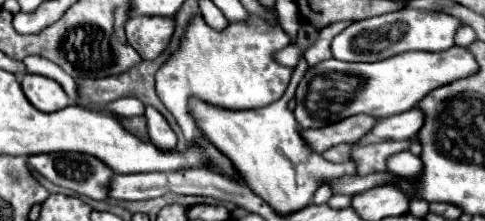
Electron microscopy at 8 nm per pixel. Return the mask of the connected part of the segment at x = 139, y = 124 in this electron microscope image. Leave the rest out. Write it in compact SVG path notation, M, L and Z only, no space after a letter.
M130 117L122 119L122 123L132 131L134 135L140 135L140 139L148 139L148 129L146 129L146 119L144 117Z

